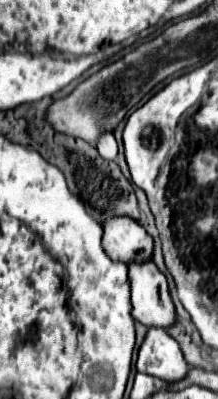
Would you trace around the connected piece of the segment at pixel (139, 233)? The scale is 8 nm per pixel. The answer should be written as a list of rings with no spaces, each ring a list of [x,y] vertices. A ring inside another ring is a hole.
[[[127,216],[109,218],[103,226],[103,248],[115,262],[147,262],[153,254],[153,238],[145,228]]]

